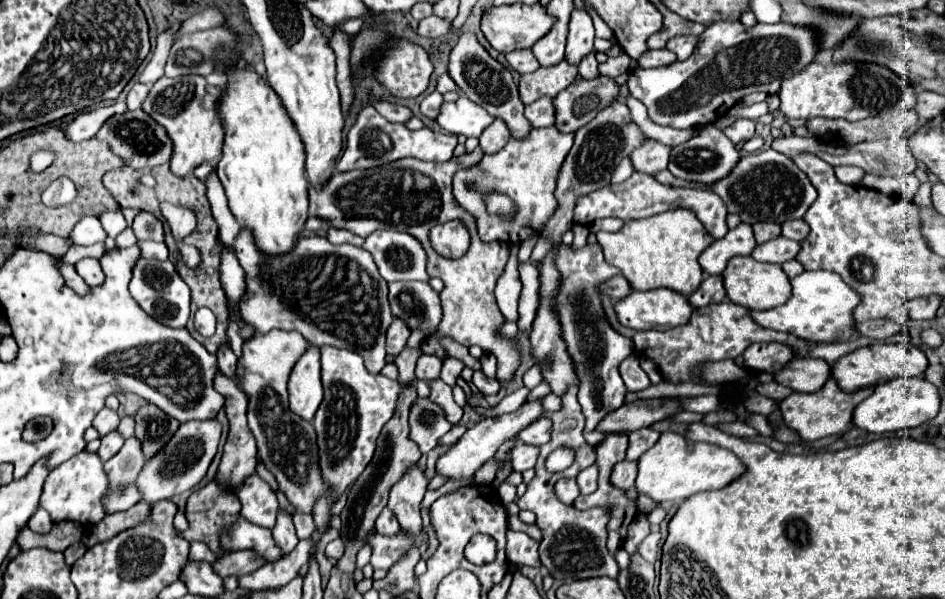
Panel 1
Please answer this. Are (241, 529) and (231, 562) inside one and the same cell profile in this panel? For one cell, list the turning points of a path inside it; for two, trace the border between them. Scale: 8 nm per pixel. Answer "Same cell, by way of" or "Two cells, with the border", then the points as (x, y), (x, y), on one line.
Two cells, with the border (224, 553), (233, 553), (236, 551), (250, 550), (253, 551), (256, 555), (262, 557), (262, 559), (265, 559), (267, 562)

